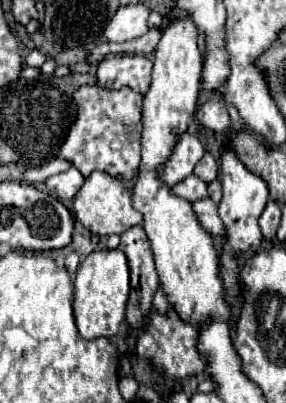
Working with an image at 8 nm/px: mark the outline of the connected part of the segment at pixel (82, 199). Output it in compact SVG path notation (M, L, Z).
M93 172L85 184L81 186L81 190L77 192L77 198L73 200L75 204L75 218L95 236L111 236L111 234L123 234L125 230L137 226L143 222L141 212L137 212L131 206L131 192L127 190L127 186L119 180L113 178L105 172Z

